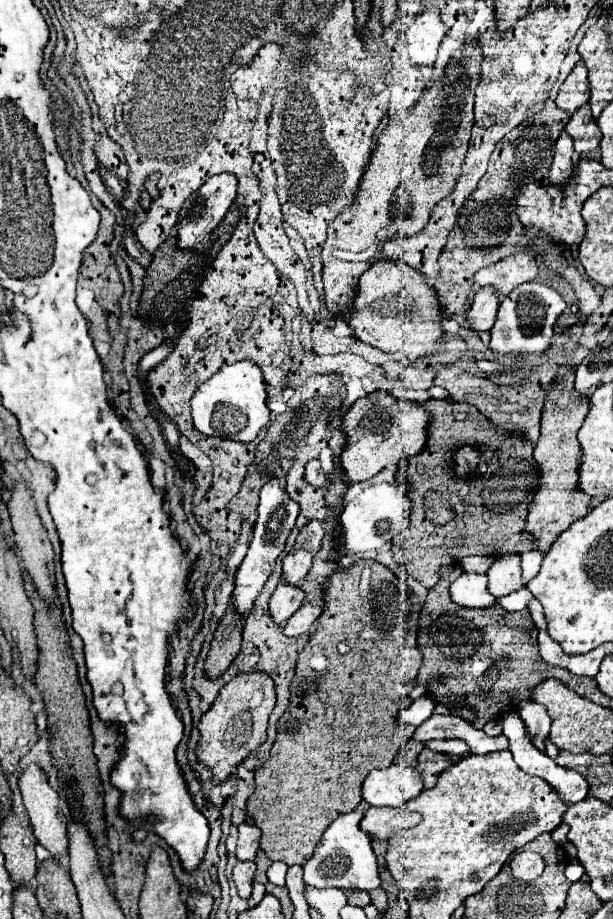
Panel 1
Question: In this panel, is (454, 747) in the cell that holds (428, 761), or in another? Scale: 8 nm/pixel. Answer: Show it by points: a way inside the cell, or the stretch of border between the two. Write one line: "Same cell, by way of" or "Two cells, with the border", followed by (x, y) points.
Two cells, with the border (426, 747), (429, 747), (433, 752), (440, 752), (457, 758)

